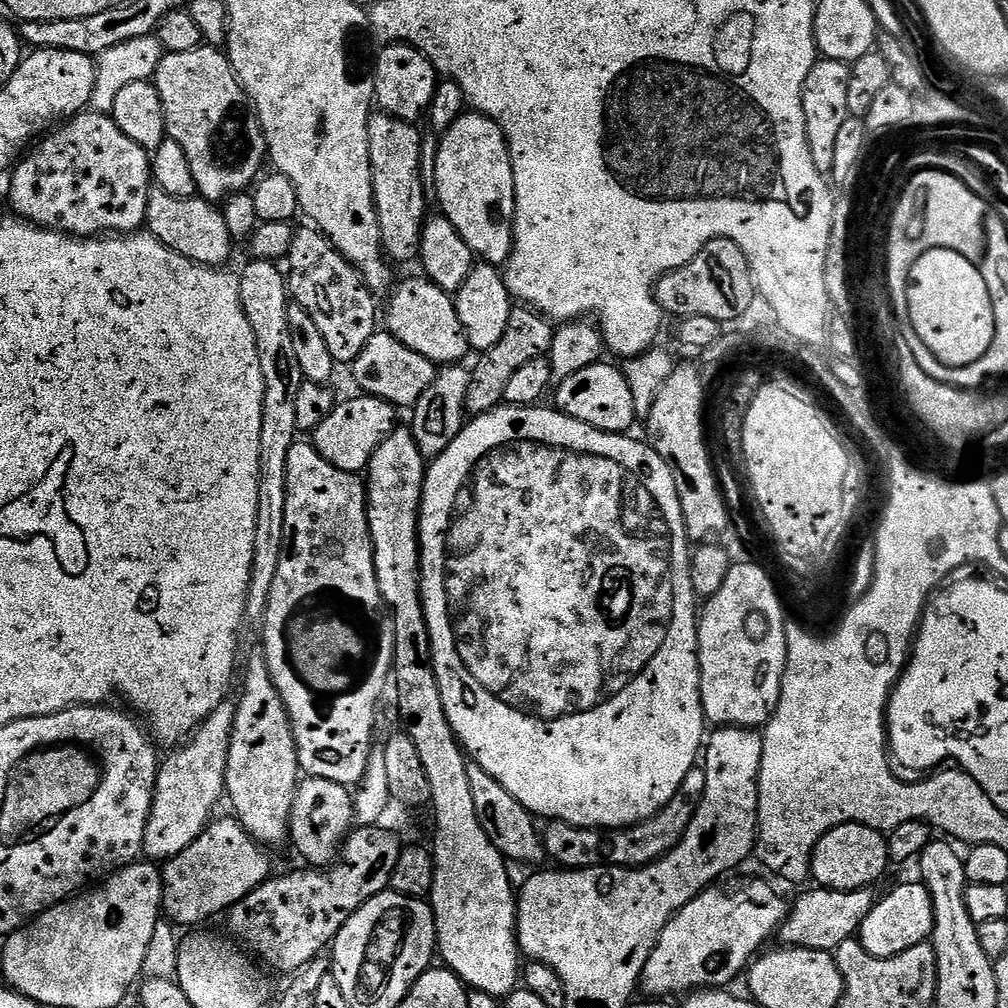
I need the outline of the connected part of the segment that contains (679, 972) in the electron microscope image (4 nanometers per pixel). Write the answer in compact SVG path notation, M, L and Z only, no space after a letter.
M732 880L729 884L721 883L719 886L709 886L704 891L699 892L692 901L686 906L682 906L682 910L672 917L671 922L668 923L662 930L662 934L658 938L658 942L654 946L654 950L650 954L650 958L644 967L644 974L642 977L642 988L649 992L652 996L676 996L687 994L696 991L697 988L722 988L727 989L728 983L735 978L736 975L743 973L749 967L750 961L765 947L764 943L768 939L775 937L779 931L780 924L788 916L790 907L789 901L783 900L780 897L780 892L771 884L773 881L768 880Z

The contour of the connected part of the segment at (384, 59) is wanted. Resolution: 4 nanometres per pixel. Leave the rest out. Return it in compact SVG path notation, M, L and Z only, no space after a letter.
M385 44L374 56L374 86L376 95L374 104L381 112L386 112L390 116L397 116L399 120L419 121L427 113L430 102L434 98L434 90L438 83L438 73L436 67L414 47L413 44Z

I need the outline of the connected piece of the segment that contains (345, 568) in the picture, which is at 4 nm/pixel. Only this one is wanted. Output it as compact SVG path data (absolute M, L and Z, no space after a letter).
M297 442L290 450L290 458L286 458L286 542L282 562L278 562L278 574L274 578L274 586L270 590L270 602L264 615L262 625L264 631L264 648L262 654L268 662L268 669L286 702L286 710L292 719L292 729L296 738L296 749L300 759L300 767L308 776L326 778L330 782L338 782L345 786L359 785L366 774L366 766L370 762L370 754L374 750L372 739L376 736L376 711L380 708L380 699L384 691L389 691L392 676L392 659L394 658L394 622L388 607L384 605L382 594L378 590L378 578L374 570L374 550L372 535L368 529L368 501L366 484L359 475L338 470L338 466L330 466L322 454L310 442Z

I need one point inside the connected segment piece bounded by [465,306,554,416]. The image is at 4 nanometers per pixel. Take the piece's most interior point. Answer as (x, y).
(528, 335)

